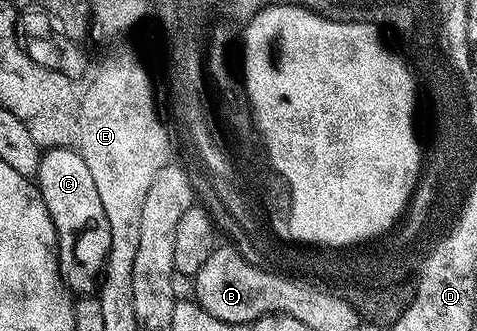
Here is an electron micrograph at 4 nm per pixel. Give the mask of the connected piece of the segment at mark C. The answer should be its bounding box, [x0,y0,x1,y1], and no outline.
[37,148,109,295]

